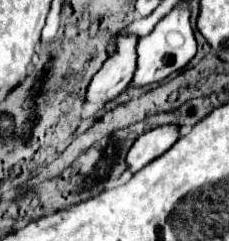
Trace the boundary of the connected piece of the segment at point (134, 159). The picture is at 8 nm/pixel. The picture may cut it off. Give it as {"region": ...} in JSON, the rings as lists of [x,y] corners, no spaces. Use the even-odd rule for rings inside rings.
{"region":[[[162,125],[148,131],[146,135],[140,135],[126,155],[128,171],[136,173],[156,157],[164,155],[178,141],[178,137],[180,137],[178,125]]]}

